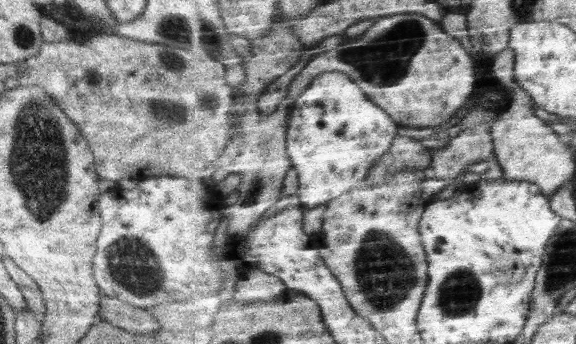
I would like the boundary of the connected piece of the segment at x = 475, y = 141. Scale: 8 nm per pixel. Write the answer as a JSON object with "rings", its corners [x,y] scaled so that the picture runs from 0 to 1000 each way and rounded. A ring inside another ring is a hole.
{"rings":[[[837,360],[830,372],[800,381],[774,430],[750,433],[740,445],[750,453],[743,517],[788,535],[813,483],[861,456],[861,427],[851,366]]]}

